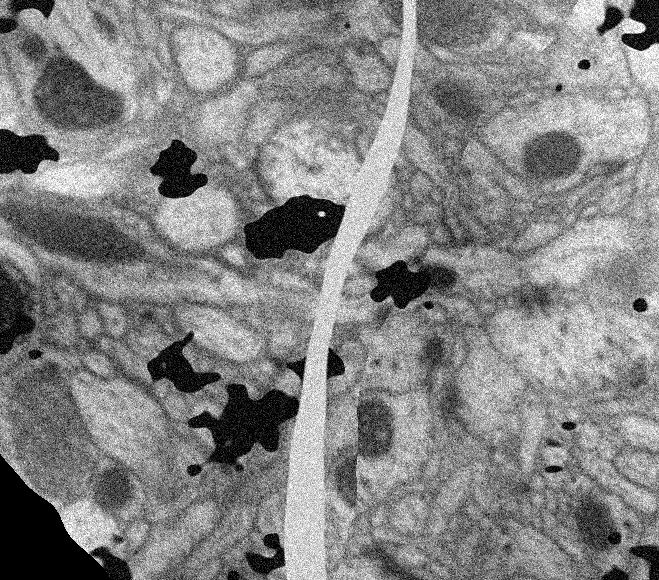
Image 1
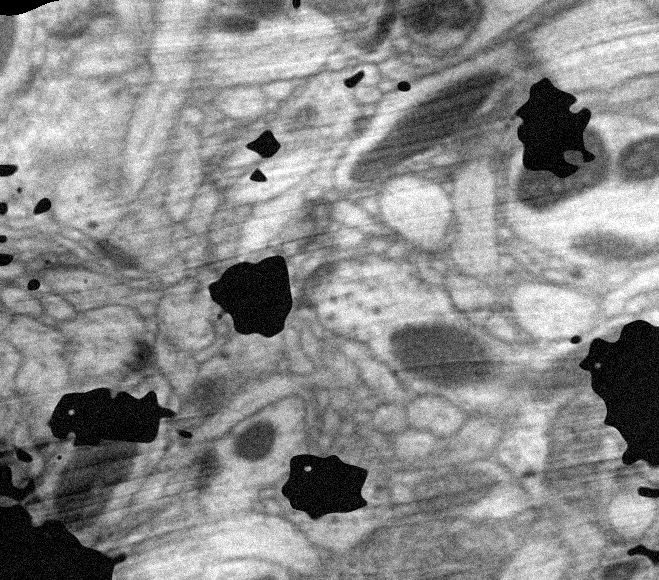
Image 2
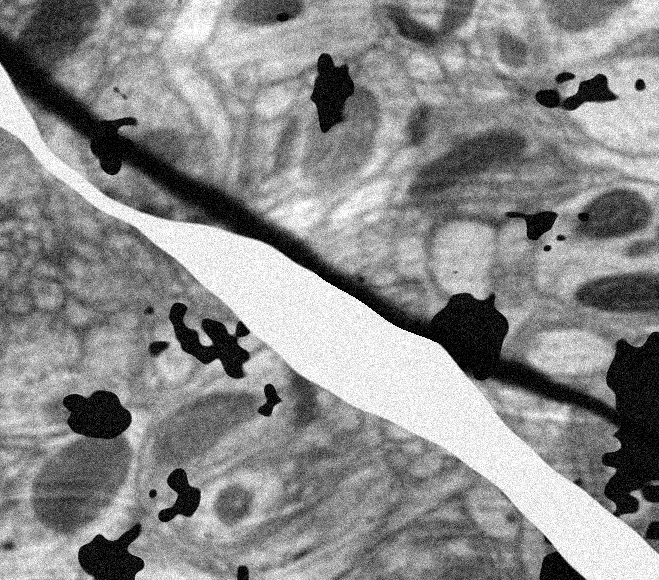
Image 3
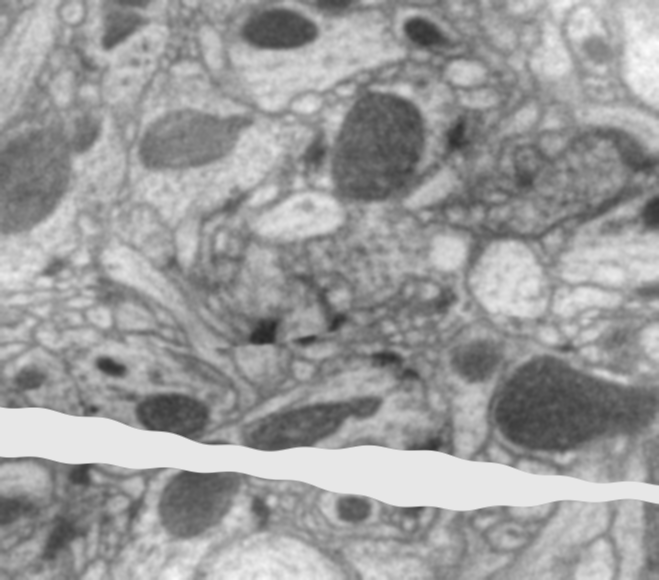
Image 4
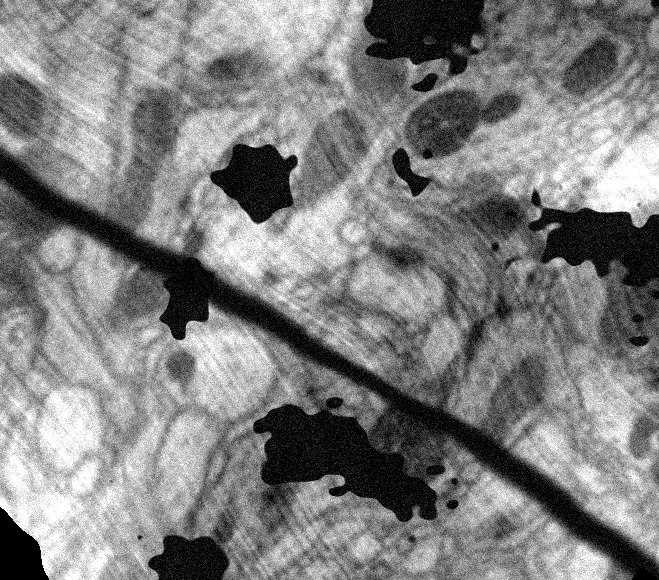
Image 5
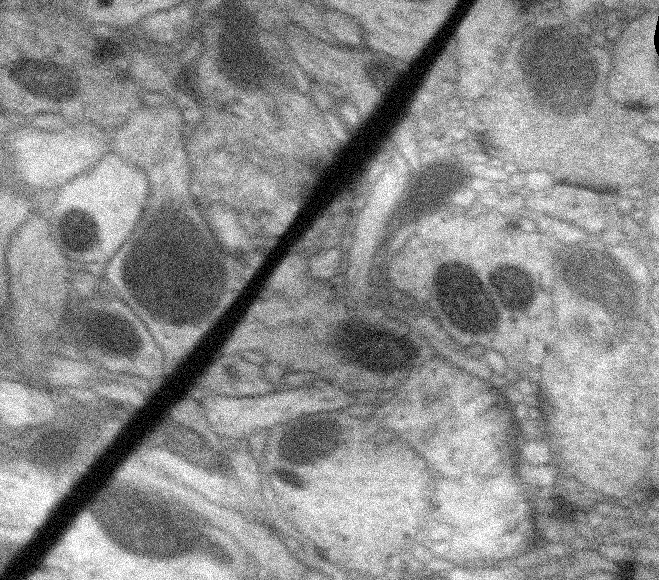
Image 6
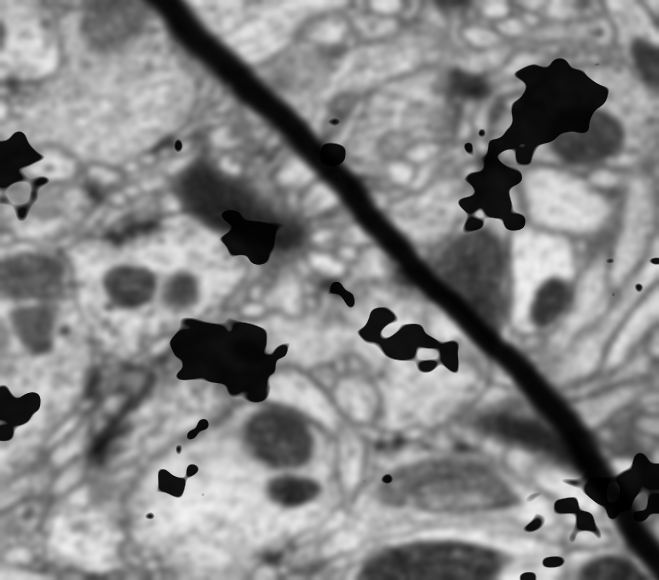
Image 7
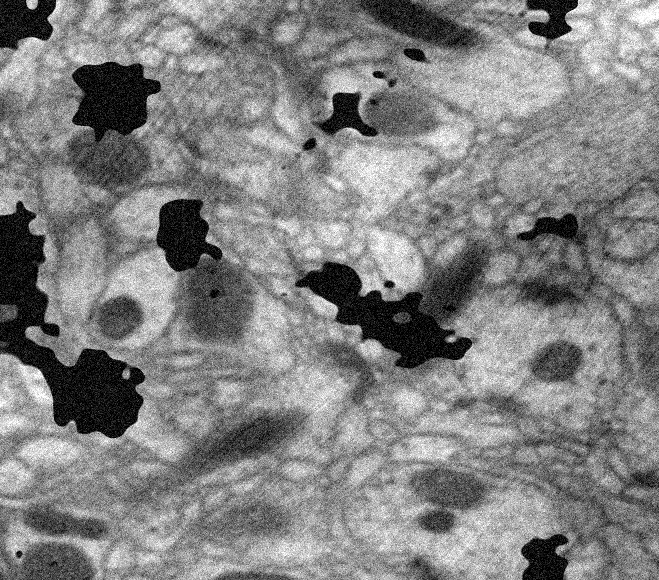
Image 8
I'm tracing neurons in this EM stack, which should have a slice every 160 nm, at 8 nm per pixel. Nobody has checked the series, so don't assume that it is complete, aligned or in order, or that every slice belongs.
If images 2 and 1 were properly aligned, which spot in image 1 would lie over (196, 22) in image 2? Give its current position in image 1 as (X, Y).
(175, 519)

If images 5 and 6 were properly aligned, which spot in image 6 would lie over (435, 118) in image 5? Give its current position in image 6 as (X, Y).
(470, 313)

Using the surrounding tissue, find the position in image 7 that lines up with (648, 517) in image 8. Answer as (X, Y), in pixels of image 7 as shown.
(18, 480)

